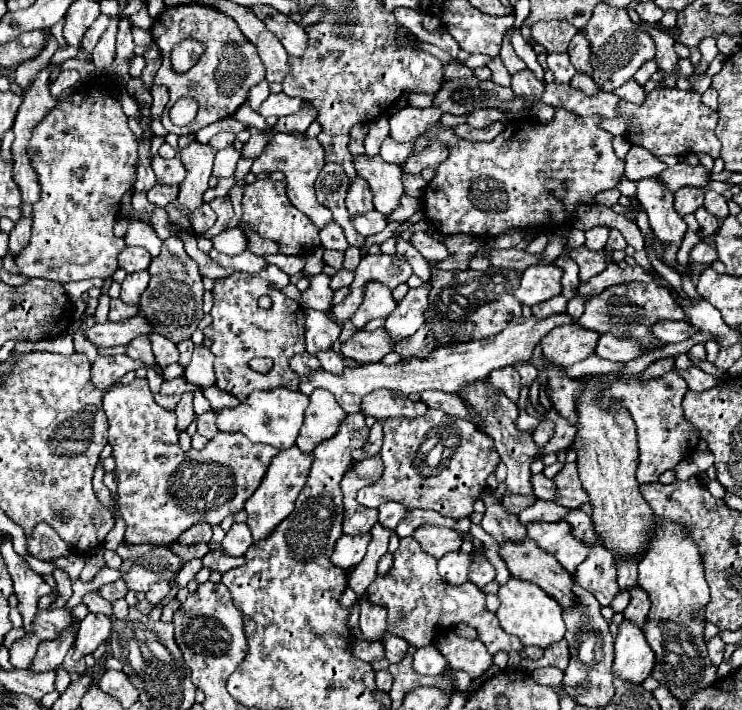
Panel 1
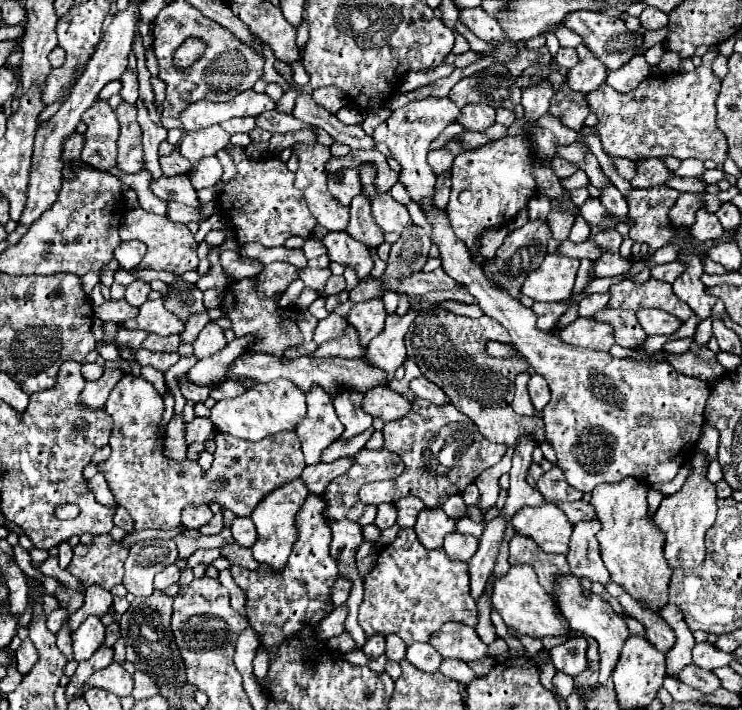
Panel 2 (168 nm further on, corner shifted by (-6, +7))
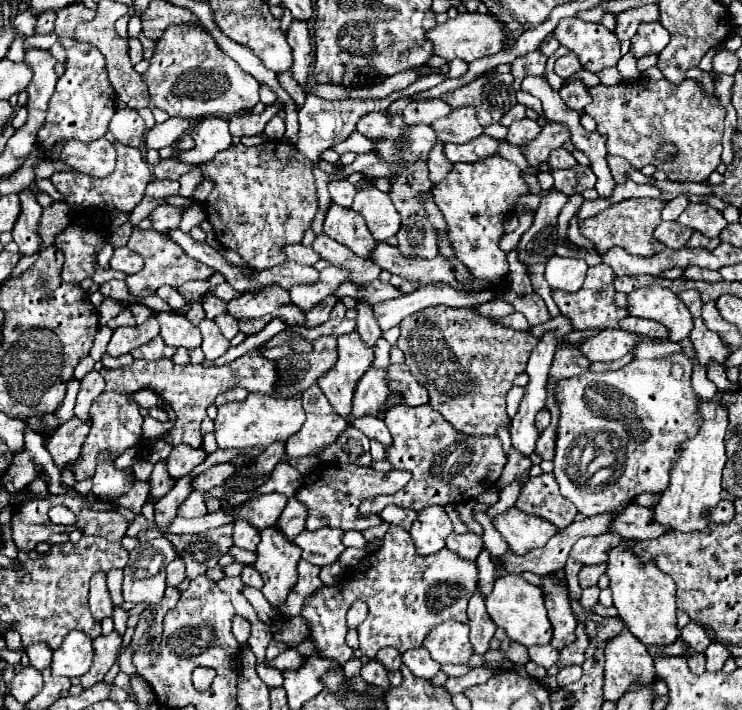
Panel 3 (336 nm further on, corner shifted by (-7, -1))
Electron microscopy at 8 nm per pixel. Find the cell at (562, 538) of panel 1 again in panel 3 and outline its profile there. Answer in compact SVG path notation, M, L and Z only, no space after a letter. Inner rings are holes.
M508 508L496 518L494 526L504 536L510 552L514 554L524 554L540 548L558 532L558 528L548 520L520 512L518 508Z

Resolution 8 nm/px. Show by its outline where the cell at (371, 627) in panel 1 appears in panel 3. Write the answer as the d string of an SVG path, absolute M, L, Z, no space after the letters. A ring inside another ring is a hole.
M368 660L364 666L362 666L362 678L368 682L368 684L376 684L378 688L382 690L388 690L390 688L390 682L388 682L388 670L376 660Z

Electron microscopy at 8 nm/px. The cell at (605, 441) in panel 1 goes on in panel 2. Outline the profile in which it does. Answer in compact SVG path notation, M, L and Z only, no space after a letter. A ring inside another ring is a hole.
M631 478L619 484L601 484L595 488L591 504L595 506L599 522L603 524L597 540L601 558L611 572L611 580L623 586L623 590L641 602L647 610L663 610L667 606L669 580L673 570L663 556L665 536L647 516L647 486Z

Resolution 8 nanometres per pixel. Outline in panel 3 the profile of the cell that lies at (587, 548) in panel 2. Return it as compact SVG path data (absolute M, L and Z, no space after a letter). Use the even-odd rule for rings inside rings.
M600 534L590 538L580 538L570 552L570 558L580 562L582 566L596 566L606 562L606 550L620 544L620 536L616 534Z

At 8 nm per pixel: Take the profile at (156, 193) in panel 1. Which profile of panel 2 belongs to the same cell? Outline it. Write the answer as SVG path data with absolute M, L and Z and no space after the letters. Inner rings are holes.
M185 174L183 176L161 176L159 180L153 180L149 188L157 198L161 198L165 202L175 200L175 202L181 202L181 204L187 204L193 208L201 206L197 200L197 194L191 188L191 182Z

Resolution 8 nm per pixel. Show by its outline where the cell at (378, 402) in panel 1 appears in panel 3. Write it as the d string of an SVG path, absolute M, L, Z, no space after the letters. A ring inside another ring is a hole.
M360 416L352 424L358 430L362 430L368 438L380 440L384 446L392 444L392 436L390 436L390 432L388 432L388 428L386 428L386 424L384 424L382 418L378 418L378 416Z

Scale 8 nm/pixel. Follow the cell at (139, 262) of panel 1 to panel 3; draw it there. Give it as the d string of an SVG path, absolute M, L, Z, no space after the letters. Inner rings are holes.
M122 246L122 248L114 250L110 266L112 266L112 270L120 270L120 272L126 272L126 274L136 274L142 268L142 256L132 252L130 248Z

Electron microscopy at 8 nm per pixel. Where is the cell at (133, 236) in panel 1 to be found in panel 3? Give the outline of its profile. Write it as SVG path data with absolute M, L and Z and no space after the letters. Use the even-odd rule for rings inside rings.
M134 226L132 230L132 236L126 244L130 250L138 252L142 258L144 258L144 268L138 272L138 274L132 274L126 278L126 284L128 284L128 290L134 294L134 296L148 296L148 294L154 294L160 286L168 284L168 286L182 286L184 282L188 280L206 280L210 278L214 272L212 268L208 268L206 264L200 264L198 260L192 260L174 240L168 240L166 234L150 228L150 230L140 230Z

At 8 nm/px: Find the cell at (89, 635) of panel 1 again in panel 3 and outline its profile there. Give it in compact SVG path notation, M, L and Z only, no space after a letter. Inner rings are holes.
M72 630L62 646L54 650L52 656L52 674L54 676L82 676L92 664L92 636L80 630Z

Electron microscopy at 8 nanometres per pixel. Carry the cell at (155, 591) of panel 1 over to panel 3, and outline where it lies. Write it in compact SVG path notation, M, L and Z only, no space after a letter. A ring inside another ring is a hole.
M176 558L174 562L170 562L166 570L168 570L166 586L174 586L176 588L186 578L186 574L184 574L184 560L182 558Z

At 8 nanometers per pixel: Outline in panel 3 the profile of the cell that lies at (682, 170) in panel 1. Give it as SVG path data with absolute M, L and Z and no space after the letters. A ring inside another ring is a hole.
M608 156L608 164L610 164L610 170L612 170L612 176L616 180L616 184L626 184L630 178L628 178L628 170L632 168L632 164L624 158L616 158L616 156Z

